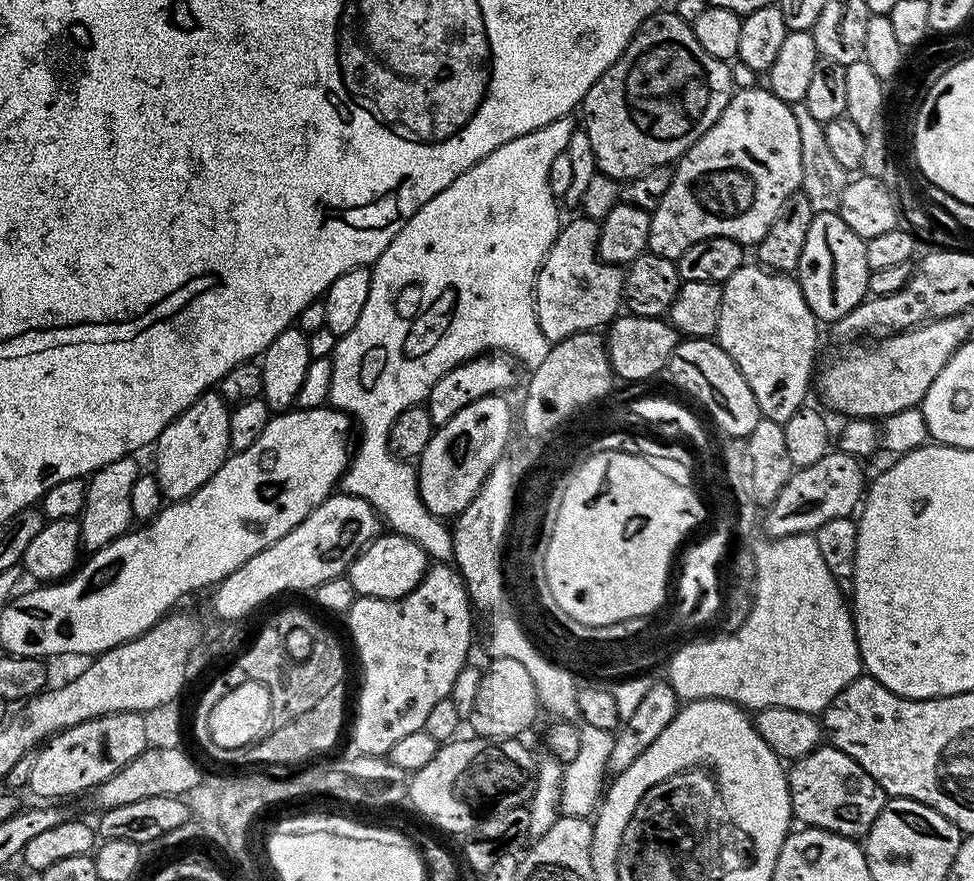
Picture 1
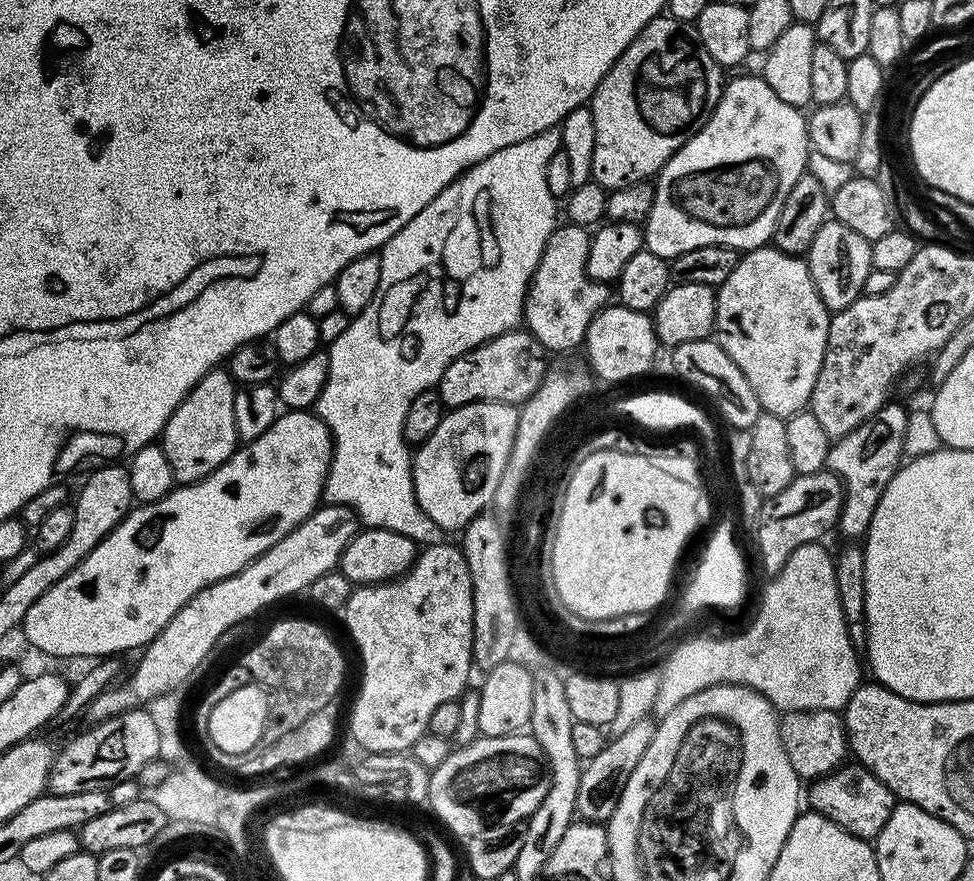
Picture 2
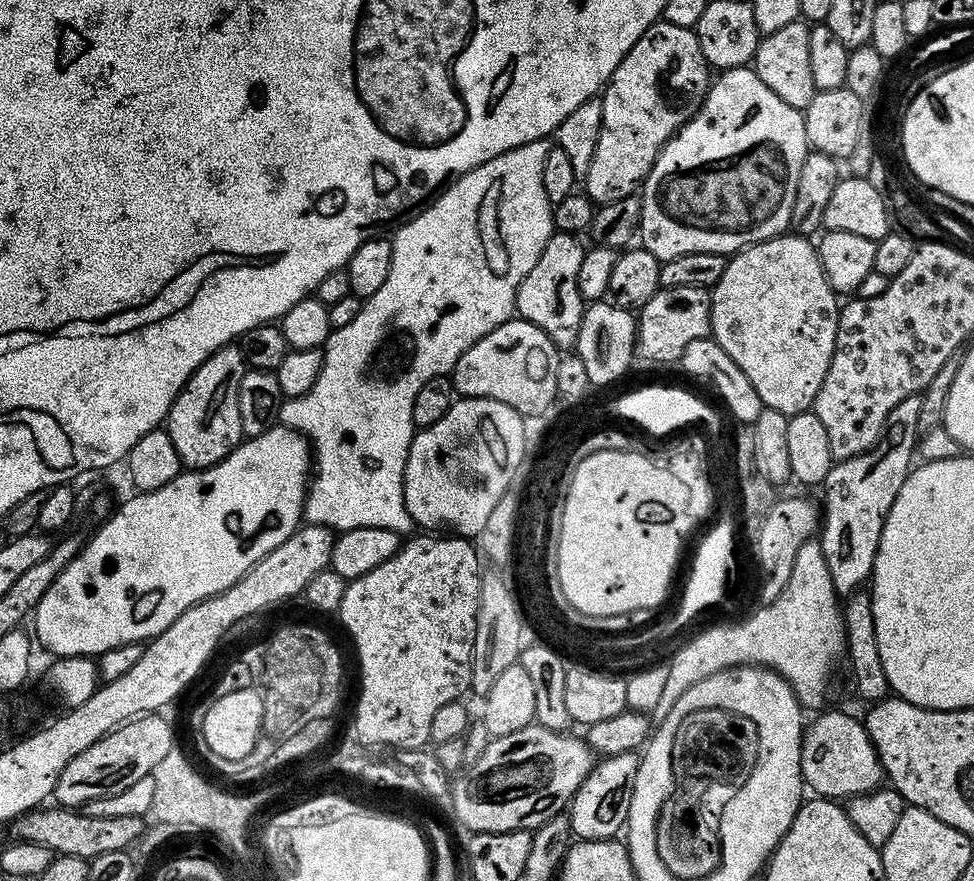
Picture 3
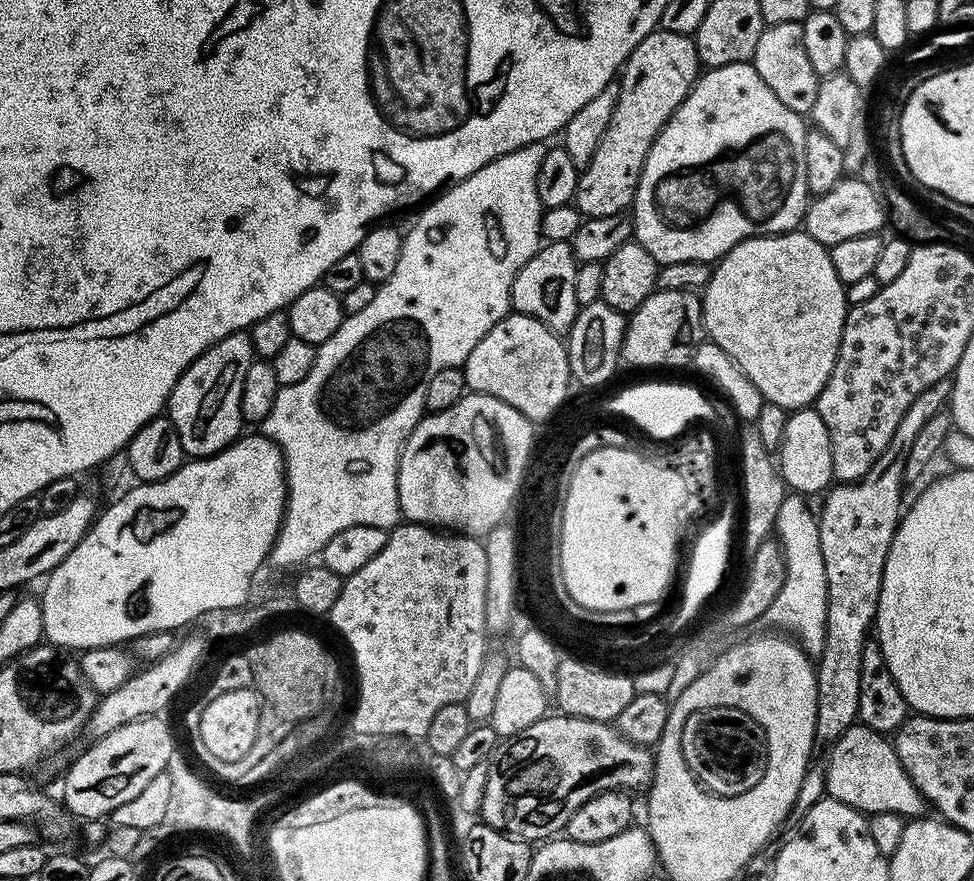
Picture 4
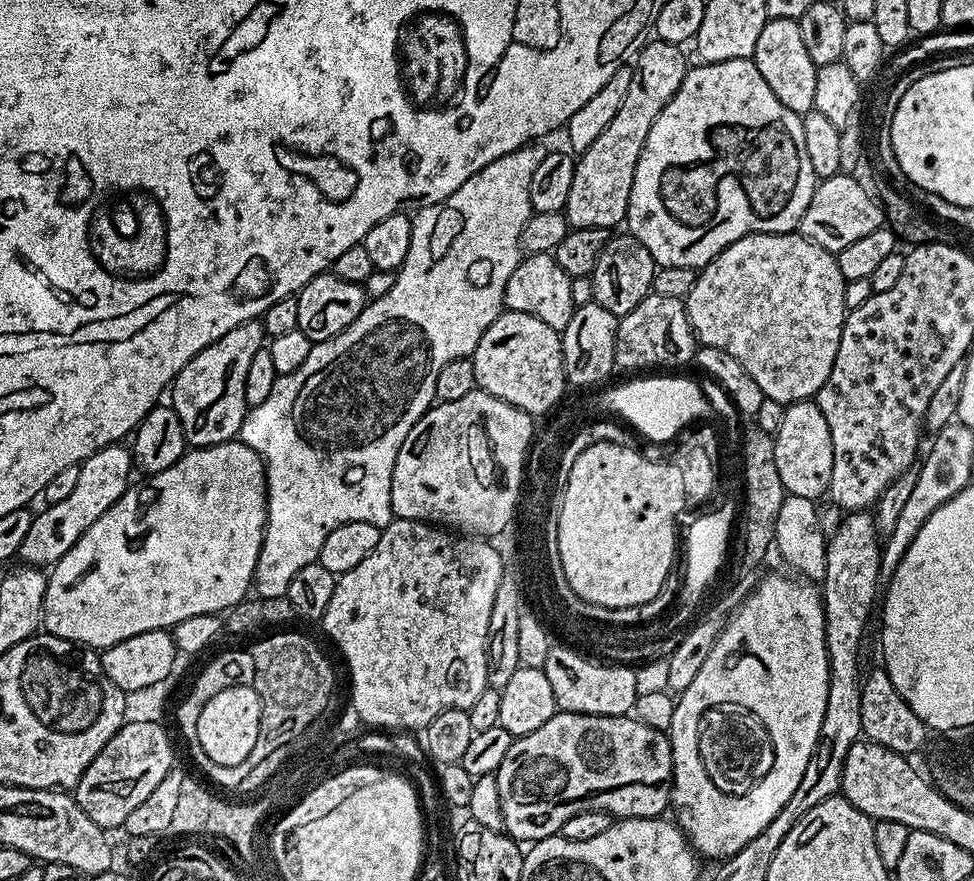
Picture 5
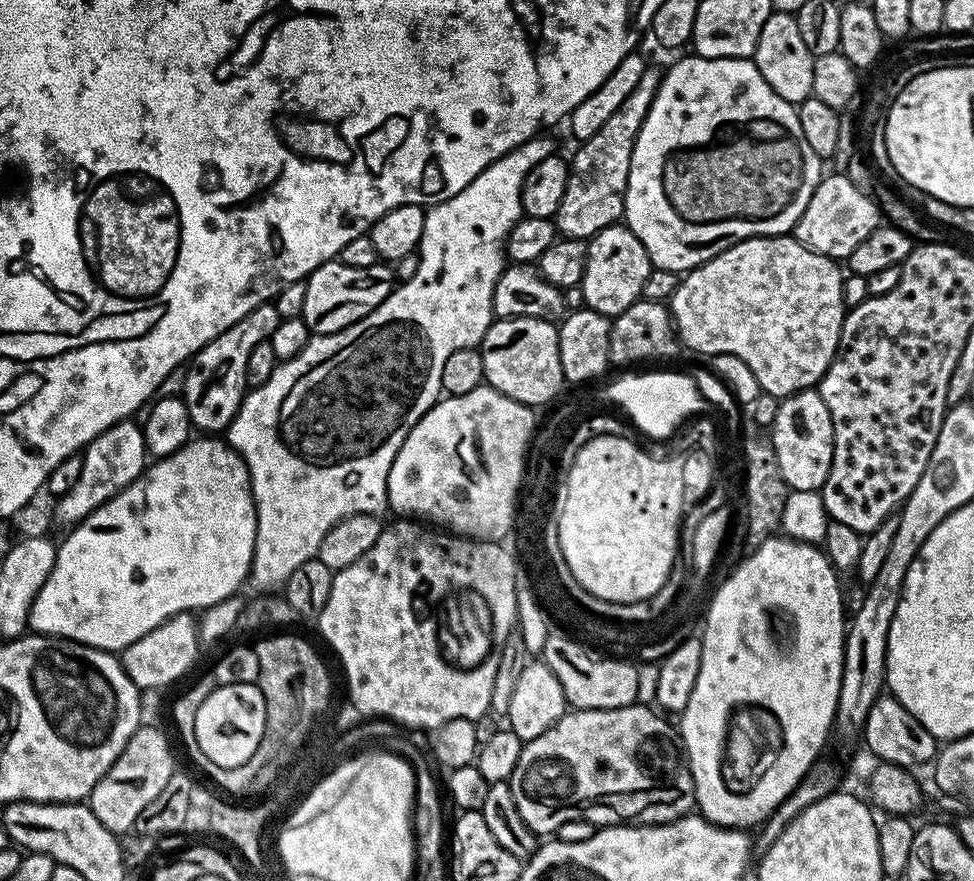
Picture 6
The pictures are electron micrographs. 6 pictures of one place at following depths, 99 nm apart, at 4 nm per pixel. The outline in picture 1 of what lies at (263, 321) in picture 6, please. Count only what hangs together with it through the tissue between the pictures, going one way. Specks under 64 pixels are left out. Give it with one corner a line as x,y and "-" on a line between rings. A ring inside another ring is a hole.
209,390
199,396
184,413
173,418
166,430
162,430
154,445
154,475
165,501
190,499
199,488
206,486
206,482
210,482
214,474
218,474
230,455
229,411
229,405
219,391

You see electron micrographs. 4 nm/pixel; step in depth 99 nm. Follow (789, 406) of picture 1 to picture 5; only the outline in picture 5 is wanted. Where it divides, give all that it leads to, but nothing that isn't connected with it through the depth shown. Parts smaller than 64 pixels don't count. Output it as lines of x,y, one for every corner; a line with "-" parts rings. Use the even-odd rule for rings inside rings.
755,232
738,238
738,242
734,242
729,248
719,252
708,265
699,269
694,282
694,290
690,290
690,294
686,297
688,317
692,323
692,331
695,332
697,341
703,347
726,350
726,354
738,358
738,362
742,362
742,366
746,366
746,374
750,374
750,378
754,378
754,382
758,382
764,397
787,406
796,404
800,400
812,400
817,390
826,382
826,378
830,378
830,370
834,366
834,358
838,354
838,342
846,315
845,283
842,270
838,270
835,255
827,252
825,248
818,246
812,240
808,240
796,232

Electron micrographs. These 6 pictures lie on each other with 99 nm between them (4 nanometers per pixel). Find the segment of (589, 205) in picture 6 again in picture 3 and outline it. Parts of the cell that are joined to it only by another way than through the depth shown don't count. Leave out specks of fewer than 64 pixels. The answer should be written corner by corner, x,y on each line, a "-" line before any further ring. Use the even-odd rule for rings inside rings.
661,19
634,42
634,46
618,62
618,70
609,78
602,89
602,130
598,134
598,146
594,146
594,159
590,170
582,178
583,191
599,206
609,204
618,198
635,196
641,191
644,179
650,174
656,156
665,144
680,131
687,120
691,120
704,104
710,87
710,66
698,46
695,31
682,26
674,26

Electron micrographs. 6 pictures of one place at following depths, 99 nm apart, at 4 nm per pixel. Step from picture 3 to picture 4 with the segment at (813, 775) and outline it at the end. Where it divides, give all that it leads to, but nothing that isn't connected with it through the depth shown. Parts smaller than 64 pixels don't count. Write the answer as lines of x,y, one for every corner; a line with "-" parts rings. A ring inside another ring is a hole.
862,723
848,727
846,734
827,749
828,764
823,765
824,790
831,799
865,814
889,812
905,818
925,815
926,801
906,774
893,741
883,732
870,730

